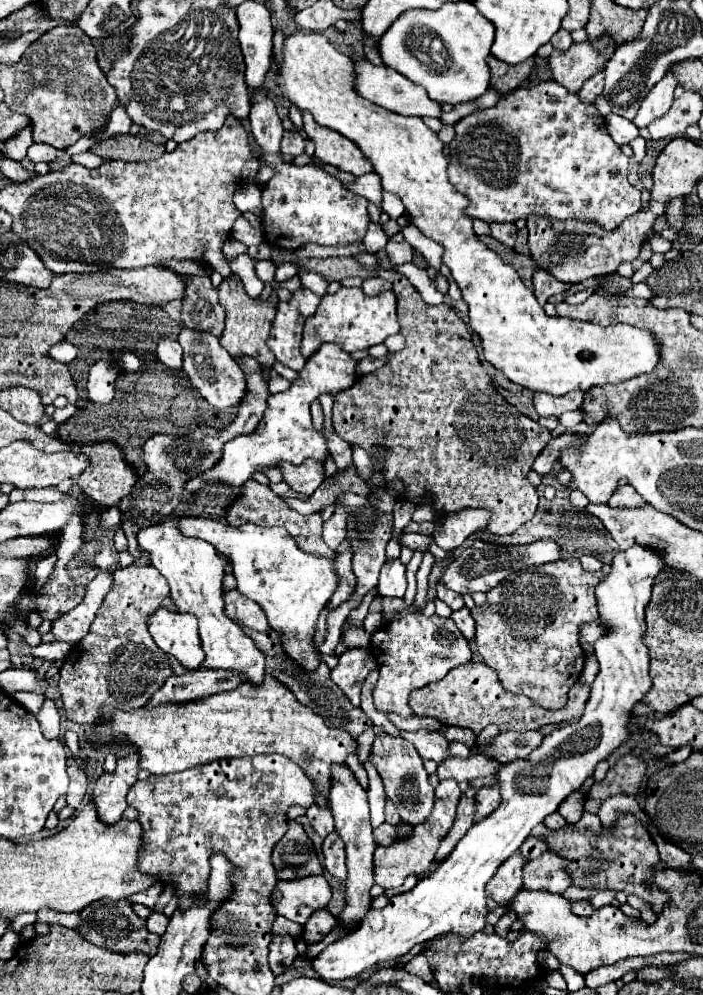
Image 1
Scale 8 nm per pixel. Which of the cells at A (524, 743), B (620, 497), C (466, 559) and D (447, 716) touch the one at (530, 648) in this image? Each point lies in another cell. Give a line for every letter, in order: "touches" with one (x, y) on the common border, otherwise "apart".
A: apart
B: apart
C: touches (519, 570)
D: touches (527, 696)

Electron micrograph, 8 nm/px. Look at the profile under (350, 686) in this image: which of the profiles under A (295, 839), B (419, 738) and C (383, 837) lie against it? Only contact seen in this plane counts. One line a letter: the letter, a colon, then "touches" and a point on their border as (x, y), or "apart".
A: apart
B: apart
C: apart

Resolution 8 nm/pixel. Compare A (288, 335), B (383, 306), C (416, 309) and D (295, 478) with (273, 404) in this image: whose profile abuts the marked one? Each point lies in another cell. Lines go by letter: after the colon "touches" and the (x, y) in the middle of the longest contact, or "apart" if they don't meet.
A: touches (303, 366)
B: touches (333, 343)
C: touches (348, 387)
D: touches (301, 462)

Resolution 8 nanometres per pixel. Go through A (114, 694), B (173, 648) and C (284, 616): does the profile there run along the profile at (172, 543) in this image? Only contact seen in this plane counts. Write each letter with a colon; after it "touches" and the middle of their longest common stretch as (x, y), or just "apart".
A: touches (163, 577)
B: touches (198, 633)
C: touches (200, 538)

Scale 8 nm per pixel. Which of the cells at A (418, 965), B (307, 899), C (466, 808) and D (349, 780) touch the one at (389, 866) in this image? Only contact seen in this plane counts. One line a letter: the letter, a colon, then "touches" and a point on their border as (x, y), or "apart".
A: apart
B: apart
C: touches (450, 827)
D: touches (373, 865)

